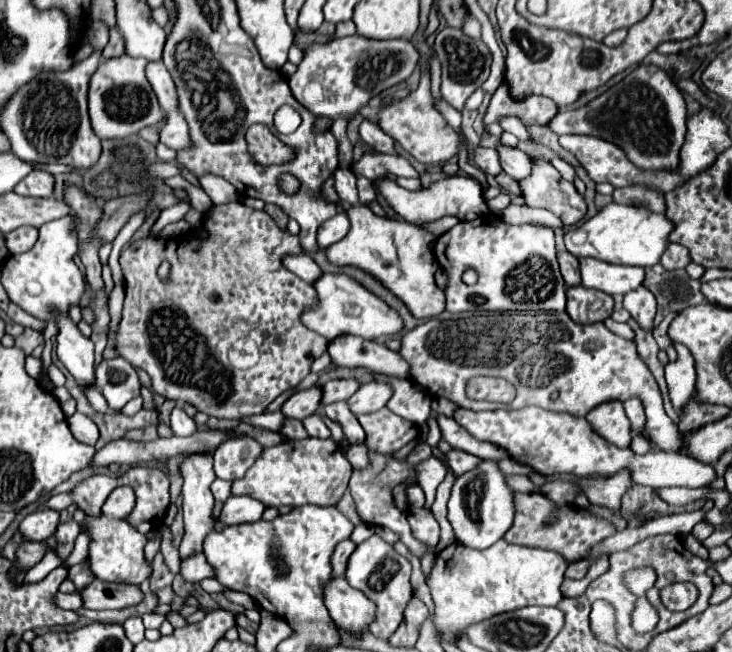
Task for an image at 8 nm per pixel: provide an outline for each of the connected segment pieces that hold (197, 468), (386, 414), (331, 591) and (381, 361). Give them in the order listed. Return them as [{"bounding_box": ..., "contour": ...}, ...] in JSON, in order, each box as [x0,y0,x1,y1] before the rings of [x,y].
[{"bounding_box":[179,454,215,558],"contour":[[[193,454],[187,456],[181,464],[181,474],[183,474],[183,520],[185,520],[185,534],[179,544],[179,558],[191,558],[193,554],[203,552],[203,540],[207,538],[209,532],[215,530],[215,516],[213,516],[213,494],[211,494],[211,482],[215,480],[213,472],[213,458],[211,454]]]},{"bounding_box":[357,408,419,454],"contour":[[[387,408],[371,414],[361,414],[357,418],[367,434],[365,444],[377,452],[387,454],[419,436],[419,428],[413,422],[405,422],[405,418],[389,412]]]},{"bounding_box":[323,578,375,630],"contour":[[[331,578],[323,590],[323,602],[333,622],[345,630],[367,630],[375,616],[375,604],[359,590],[351,588],[345,578]]]},{"bounding_box":[329,336,409,378],"contour":[[[341,336],[329,342],[329,356],[335,366],[365,366],[381,374],[409,378],[409,364],[385,344],[357,336]]]}]

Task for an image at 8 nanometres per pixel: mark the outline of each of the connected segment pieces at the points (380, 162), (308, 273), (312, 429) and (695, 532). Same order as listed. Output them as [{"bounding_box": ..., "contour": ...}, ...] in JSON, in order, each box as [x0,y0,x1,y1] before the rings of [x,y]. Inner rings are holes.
[{"bounding_box":[357,150,419,180],"contour":[[[377,150],[365,152],[363,158],[357,164],[357,172],[363,174],[369,180],[375,180],[385,174],[395,174],[395,176],[405,176],[405,178],[419,178],[415,168],[401,156],[395,154],[381,154]]]},{"bounding_box":[283,254,321,284],"contour":[[[297,254],[297,256],[287,256],[283,258],[283,264],[289,266],[293,274],[297,274],[303,282],[315,284],[321,278],[321,268],[315,264],[315,260],[309,254]]]},{"bounding_box":[303,414,331,438],"contour":[[[313,414],[313,416],[305,418],[303,424],[305,424],[309,436],[319,436],[319,438],[329,438],[329,436],[331,436],[329,428],[327,428],[325,422],[321,420],[321,414]]]},{"bounding_box":[691,520,714,542],"contour":[[[705,520],[699,522],[694,526],[691,532],[691,534],[700,542],[704,541],[714,532],[714,528],[712,527],[712,525],[704,523],[708,522],[706,522]]]}]

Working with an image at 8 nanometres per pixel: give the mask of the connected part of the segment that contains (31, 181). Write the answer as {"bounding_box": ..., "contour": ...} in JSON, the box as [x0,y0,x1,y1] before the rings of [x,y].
{"bounding_box":[15,170,55,198],"contour":[[[33,170],[25,180],[15,186],[15,192],[21,196],[35,196],[35,198],[49,198],[53,194],[55,178],[45,170]]]}

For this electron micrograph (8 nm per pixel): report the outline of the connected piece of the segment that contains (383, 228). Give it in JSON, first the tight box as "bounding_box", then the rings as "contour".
{"bounding_box":[325,168,445,318],"contour":[[[339,168],[335,172],[335,188],[341,200],[351,202],[353,208],[347,210],[351,220],[349,234],[329,246],[325,250],[325,256],[335,266],[355,266],[367,274],[371,274],[375,280],[379,280],[391,294],[395,294],[415,318],[431,318],[445,310],[445,294],[435,284],[435,270],[437,262],[433,260],[433,242],[435,236],[417,228],[409,222],[389,220],[373,214],[369,208],[361,206],[357,202],[357,188],[355,188],[355,176],[349,168]]]}

